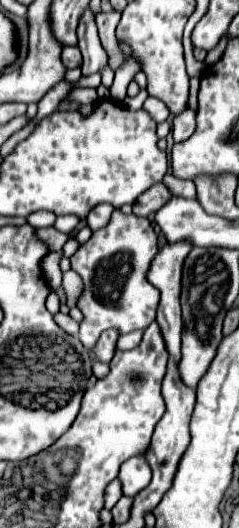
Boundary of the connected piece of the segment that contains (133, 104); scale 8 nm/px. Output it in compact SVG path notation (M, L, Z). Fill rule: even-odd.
M141 89L137 96L134 98L125 98L123 101L124 107L128 110L136 111L143 107L145 100L148 97L146 89Z

